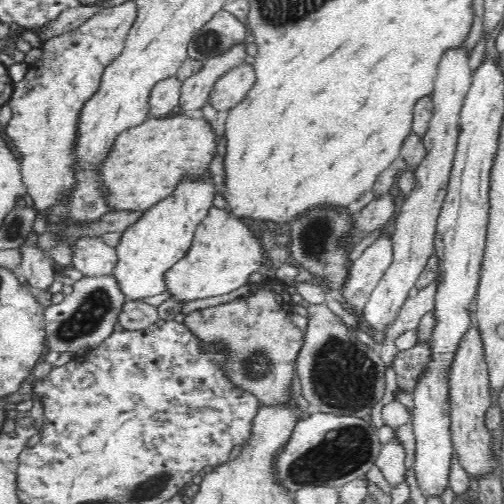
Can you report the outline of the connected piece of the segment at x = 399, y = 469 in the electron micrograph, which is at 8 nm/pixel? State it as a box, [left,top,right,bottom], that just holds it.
[373,438,406,488]

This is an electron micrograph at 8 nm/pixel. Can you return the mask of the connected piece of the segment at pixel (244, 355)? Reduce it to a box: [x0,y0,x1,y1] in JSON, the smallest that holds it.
[183,278,303,407]

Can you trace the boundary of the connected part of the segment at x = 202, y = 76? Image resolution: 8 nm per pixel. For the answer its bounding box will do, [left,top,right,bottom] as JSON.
[178,40,252,110]

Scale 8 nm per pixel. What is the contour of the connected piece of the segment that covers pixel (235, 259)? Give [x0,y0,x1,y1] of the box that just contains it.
[163,208,264,304]

